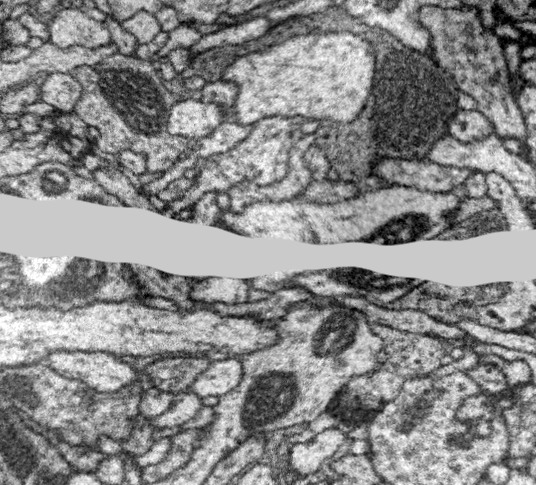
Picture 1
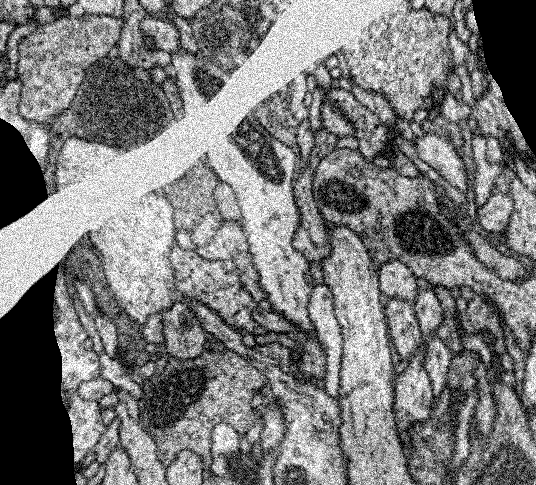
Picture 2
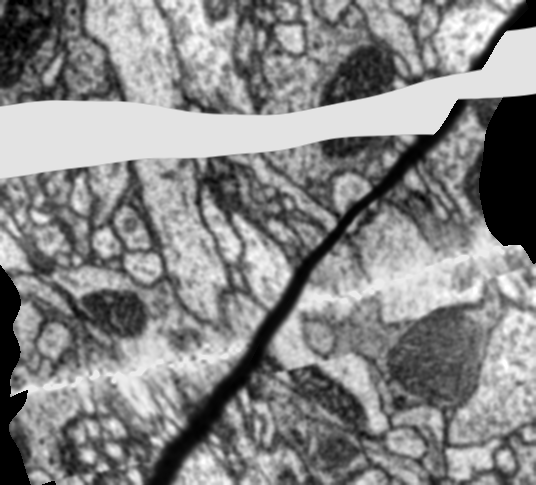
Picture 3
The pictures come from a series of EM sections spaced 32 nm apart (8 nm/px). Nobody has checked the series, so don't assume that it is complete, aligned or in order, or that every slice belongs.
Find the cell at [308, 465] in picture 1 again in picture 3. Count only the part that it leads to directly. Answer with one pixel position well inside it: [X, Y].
[138, 396]

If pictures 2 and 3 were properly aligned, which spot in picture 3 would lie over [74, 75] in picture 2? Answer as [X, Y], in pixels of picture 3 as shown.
[489, 373]

